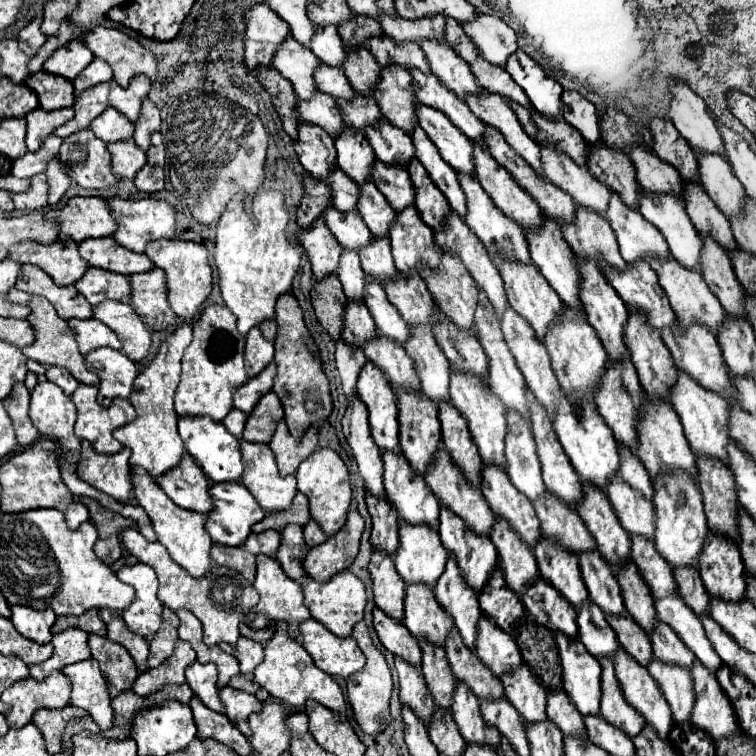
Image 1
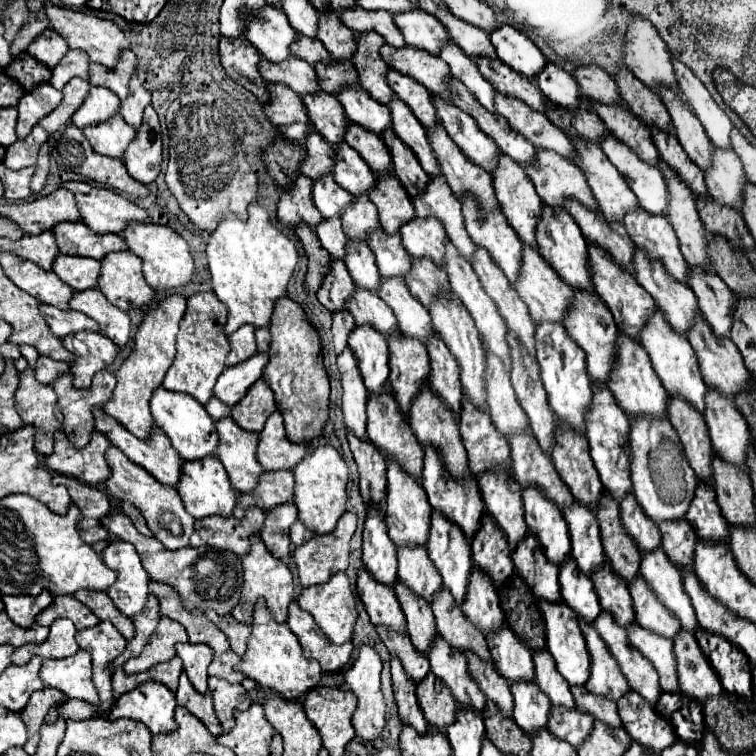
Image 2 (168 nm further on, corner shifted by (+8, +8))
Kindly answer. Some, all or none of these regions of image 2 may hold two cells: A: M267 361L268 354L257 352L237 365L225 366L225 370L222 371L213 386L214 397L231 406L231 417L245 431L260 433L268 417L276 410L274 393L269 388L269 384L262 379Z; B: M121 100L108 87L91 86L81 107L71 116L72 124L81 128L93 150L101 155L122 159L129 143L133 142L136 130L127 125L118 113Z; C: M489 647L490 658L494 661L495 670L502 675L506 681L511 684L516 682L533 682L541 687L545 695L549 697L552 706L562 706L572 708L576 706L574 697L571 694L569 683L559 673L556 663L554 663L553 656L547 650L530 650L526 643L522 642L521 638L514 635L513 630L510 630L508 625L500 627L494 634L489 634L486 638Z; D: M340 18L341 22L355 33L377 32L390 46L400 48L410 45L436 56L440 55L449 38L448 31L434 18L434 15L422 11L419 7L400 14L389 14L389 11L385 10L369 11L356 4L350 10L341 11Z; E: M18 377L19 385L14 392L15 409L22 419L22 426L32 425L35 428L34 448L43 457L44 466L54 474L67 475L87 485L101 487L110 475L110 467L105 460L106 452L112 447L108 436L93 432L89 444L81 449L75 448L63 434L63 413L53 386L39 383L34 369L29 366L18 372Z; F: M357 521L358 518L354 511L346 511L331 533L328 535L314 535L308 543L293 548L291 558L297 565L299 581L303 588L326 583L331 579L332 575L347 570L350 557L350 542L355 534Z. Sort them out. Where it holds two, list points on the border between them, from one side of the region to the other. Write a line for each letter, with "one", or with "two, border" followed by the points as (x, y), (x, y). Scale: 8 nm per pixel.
A: two, border (261, 378), (245, 393), (231, 408)
B: two, border (117, 112), (102, 122), (96, 122), (81, 128)
C: two, border (533, 651), (531, 657), (534, 665), (535, 679)
D: two, border (393, 14), (394, 24), (402, 34), (406, 44)
E: two, border (61, 430), (59, 429), (53, 435), (52, 450), (43, 457)
F: one

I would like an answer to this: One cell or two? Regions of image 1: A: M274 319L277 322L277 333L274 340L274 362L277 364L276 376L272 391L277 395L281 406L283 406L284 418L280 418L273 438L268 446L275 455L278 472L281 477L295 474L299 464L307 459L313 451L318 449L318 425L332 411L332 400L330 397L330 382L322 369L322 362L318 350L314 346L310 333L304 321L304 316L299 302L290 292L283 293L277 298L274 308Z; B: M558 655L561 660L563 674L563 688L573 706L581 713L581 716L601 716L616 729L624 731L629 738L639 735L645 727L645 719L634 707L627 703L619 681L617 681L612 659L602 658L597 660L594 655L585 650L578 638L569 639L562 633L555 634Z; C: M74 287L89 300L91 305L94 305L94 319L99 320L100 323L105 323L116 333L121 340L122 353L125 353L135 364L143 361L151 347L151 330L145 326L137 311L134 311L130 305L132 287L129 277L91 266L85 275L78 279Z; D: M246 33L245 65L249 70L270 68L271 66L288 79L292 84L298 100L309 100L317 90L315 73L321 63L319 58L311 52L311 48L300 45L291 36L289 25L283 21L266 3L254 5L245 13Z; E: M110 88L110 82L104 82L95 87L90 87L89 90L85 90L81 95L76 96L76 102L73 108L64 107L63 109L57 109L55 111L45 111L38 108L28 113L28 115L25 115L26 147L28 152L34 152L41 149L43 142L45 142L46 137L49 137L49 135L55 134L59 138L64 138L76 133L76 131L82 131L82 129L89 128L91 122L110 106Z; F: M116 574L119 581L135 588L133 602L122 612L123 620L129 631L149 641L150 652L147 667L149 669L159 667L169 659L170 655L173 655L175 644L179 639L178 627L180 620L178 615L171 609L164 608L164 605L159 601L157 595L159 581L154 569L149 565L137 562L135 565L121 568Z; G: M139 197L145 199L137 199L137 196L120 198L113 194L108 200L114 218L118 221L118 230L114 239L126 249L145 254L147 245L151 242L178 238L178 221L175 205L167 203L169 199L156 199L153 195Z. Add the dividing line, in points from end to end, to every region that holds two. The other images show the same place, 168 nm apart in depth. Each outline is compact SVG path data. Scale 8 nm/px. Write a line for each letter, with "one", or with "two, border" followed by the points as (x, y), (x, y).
A: two, border (284, 418), (288, 431), (293, 435), (301, 435), (313, 423), (317, 425)
B: two, border (600, 660), (600, 688), (600, 715)
C: two, border (129, 302), (105, 299), (94, 306)
D: two, border (290, 36), (287, 36), (274, 52), (272, 66)
E: two, border (73, 108), (74, 114), (72, 117), (61, 124), (53, 133)
F: two, border (163, 607), (160, 626), (149, 641)
G: one

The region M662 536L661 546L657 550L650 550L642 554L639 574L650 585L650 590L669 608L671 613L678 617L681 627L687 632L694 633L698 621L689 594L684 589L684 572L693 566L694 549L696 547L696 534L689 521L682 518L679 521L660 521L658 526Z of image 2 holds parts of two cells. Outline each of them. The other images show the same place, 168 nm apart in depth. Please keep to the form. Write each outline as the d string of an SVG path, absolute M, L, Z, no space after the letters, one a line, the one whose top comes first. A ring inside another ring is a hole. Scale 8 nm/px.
M686 518L679 521L660 521L658 529L662 536L662 550L670 562L683 572L691 569L698 538L689 521Z
M662 546L642 554L639 574L650 585L650 590L678 617L681 627L694 633L698 621L689 594L684 589L684 572L667 558Z

